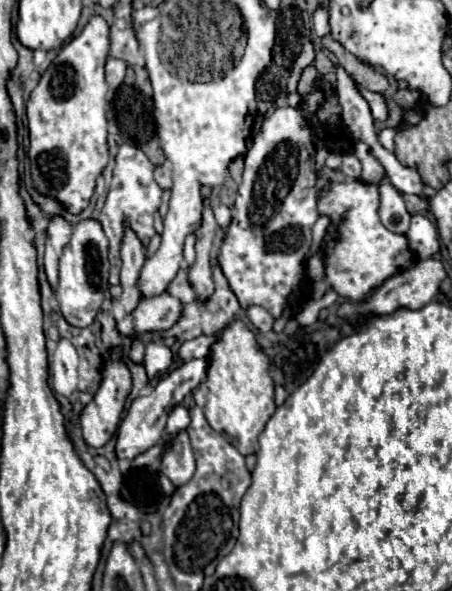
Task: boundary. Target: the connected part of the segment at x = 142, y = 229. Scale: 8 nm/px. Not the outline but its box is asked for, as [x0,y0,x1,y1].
[100,145,162,285]

